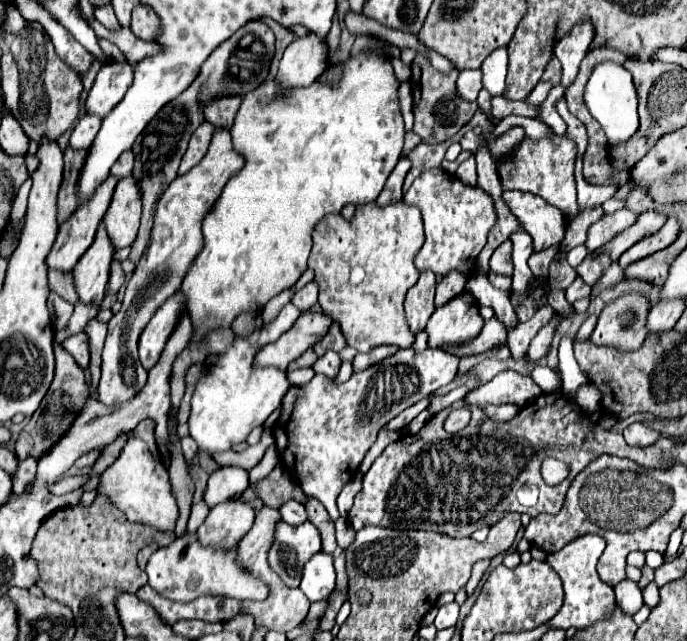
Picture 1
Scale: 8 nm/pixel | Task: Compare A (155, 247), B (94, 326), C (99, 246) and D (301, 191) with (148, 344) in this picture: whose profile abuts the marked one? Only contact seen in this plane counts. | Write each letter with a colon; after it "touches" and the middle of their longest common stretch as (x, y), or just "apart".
A: touches (145, 326)
B: apart
C: apart
D: touches (184, 299)

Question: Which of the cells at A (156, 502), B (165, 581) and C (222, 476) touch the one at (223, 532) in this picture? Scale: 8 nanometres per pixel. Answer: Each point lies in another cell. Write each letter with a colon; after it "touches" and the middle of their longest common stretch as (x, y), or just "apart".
A: apart
B: touches (212, 546)
C: touches (225, 501)

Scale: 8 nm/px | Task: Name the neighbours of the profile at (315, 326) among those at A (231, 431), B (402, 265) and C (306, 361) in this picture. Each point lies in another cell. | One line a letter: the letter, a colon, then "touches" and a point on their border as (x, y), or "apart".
A: touches (269, 342)
B: touches (327, 315)
C: touches (297, 357)

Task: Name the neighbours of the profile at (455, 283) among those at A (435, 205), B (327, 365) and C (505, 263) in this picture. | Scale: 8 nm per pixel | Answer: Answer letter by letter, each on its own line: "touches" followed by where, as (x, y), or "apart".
A: touches (459, 271)
B: apart
C: apart

